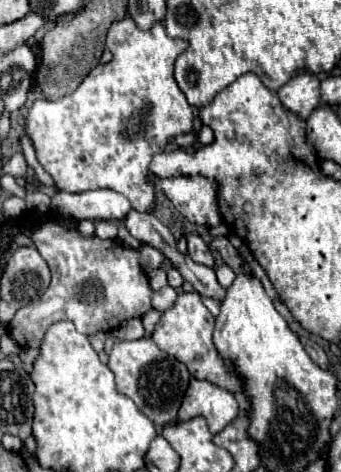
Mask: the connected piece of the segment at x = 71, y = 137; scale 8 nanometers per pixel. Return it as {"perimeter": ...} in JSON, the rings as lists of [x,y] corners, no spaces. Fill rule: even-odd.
{"perimeter":[[[125,16],[109,28],[105,44],[111,50],[113,60],[93,68],[73,94],[55,102],[37,100],[25,118],[25,132],[33,142],[39,164],[51,174],[59,190],[87,192],[109,188],[125,194],[135,210],[149,212],[155,194],[155,188],[147,182],[147,164],[151,162],[151,156],[163,152],[163,146],[171,136],[193,130],[191,106],[173,78],[175,58],[187,44],[181,38],[167,36],[163,24],[153,24],[149,30],[137,28],[131,16]]]}

